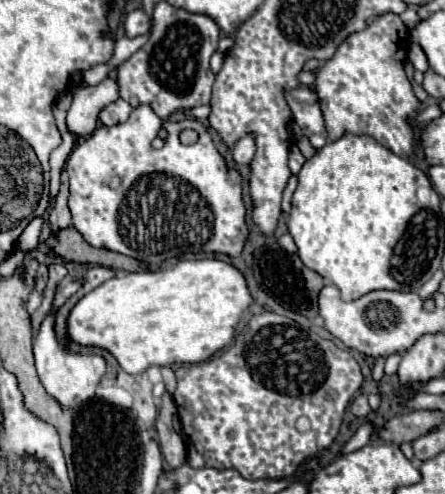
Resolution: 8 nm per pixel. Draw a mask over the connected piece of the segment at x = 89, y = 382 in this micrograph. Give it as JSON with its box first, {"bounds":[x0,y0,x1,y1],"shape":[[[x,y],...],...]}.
{"bounds":[33,278,105,408],"shape":[[[69,278],[67,284],[59,286],[55,292],[55,300],[53,300],[53,310],[51,314],[45,316],[45,320],[41,322],[41,328],[37,332],[37,336],[33,338],[33,356],[35,356],[35,366],[37,366],[37,374],[43,382],[43,386],[47,388],[47,392],[63,406],[73,408],[89,398],[93,398],[95,388],[101,380],[101,376],[105,374],[105,358],[99,354],[79,354],[79,352],[69,352],[55,334],[55,312],[83,286],[81,278]]]}

